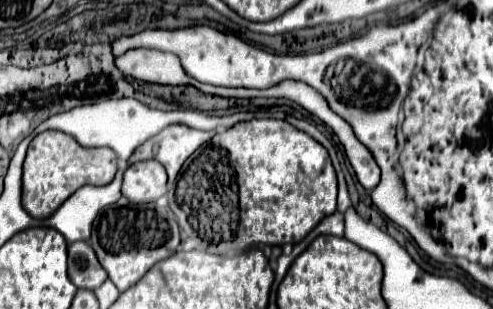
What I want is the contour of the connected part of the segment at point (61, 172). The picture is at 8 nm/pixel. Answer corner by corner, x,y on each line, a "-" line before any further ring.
43,131
31,141
23,163
23,207
31,217
47,219
79,187
111,183
115,173
117,155
113,149
87,149
63,131

